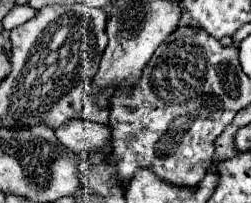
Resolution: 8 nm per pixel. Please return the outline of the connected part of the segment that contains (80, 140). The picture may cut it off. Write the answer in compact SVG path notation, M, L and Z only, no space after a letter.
M74 119L66 125L60 125L56 137L66 145L72 153L102 149L112 141L112 127L102 123L90 123L86 119Z

